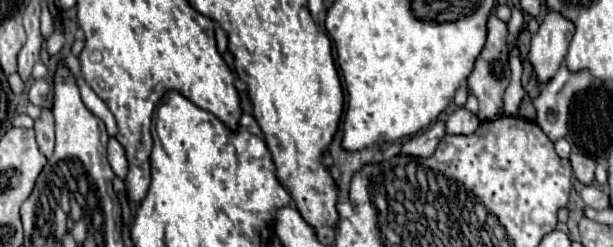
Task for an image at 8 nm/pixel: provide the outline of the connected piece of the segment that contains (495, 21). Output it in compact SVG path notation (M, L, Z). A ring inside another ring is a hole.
M489 16L487 28L489 28L487 44L485 44L483 52L479 54L475 68L469 76L469 90L479 100L479 112L477 112L479 120L493 120L493 118L503 116L503 94L511 82L511 70L507 66L507 62L509 62L507 60L507 24L501 22L497 16Z

